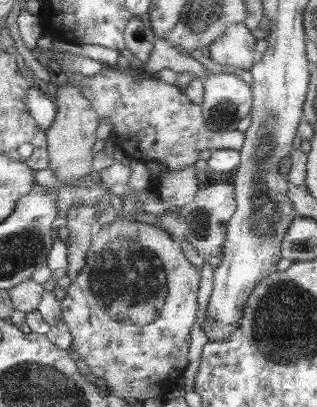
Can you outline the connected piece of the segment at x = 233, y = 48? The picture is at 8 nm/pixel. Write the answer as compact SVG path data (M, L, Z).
M245 23L234 24L210 44L210 59L217 65L228 64L235 66L238 71L250 71L258 61L255 40L255 36Z

